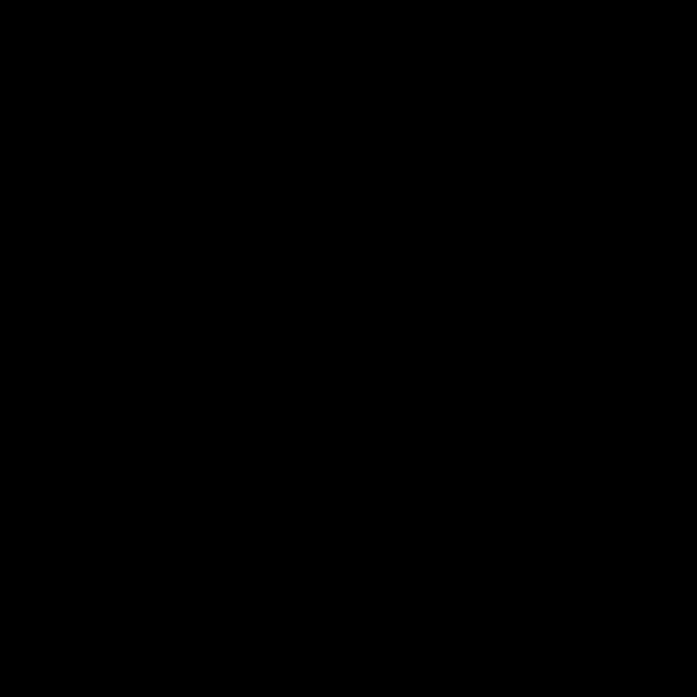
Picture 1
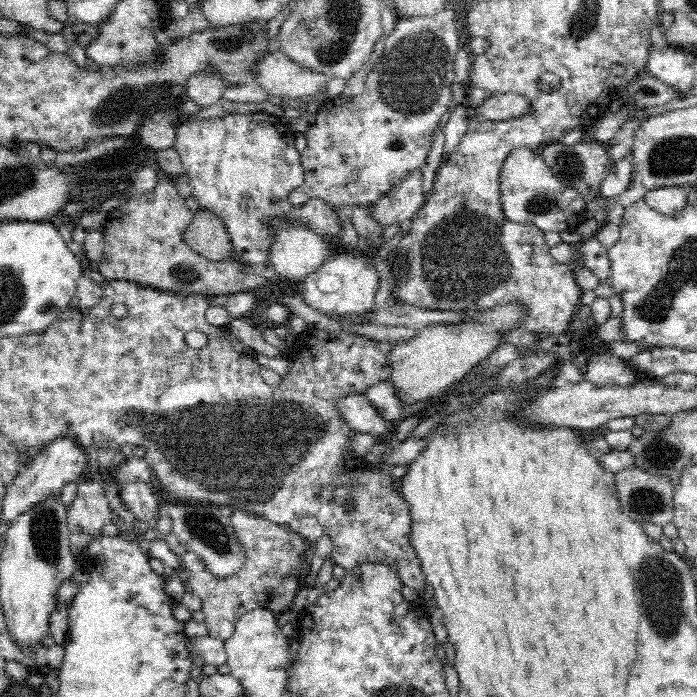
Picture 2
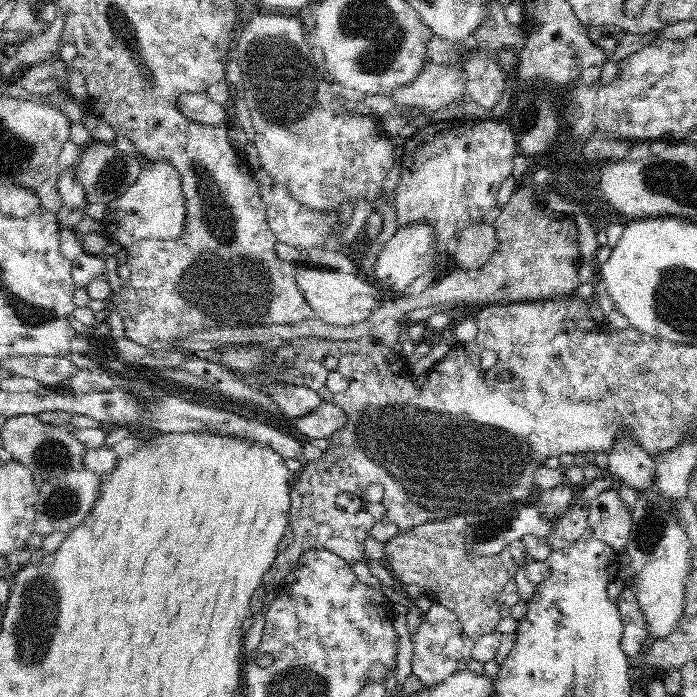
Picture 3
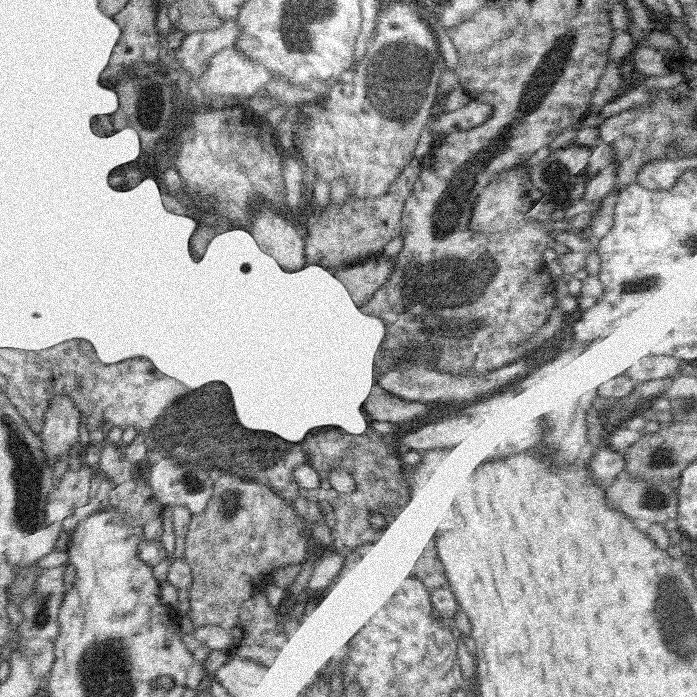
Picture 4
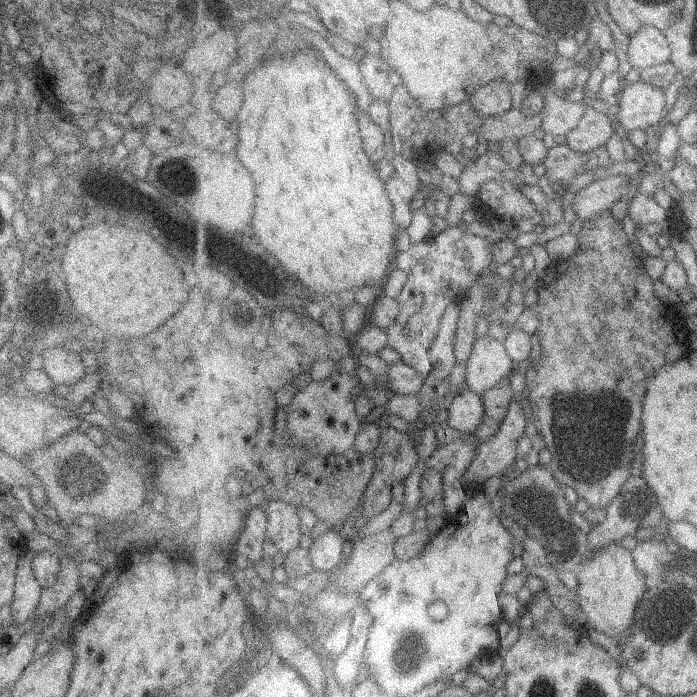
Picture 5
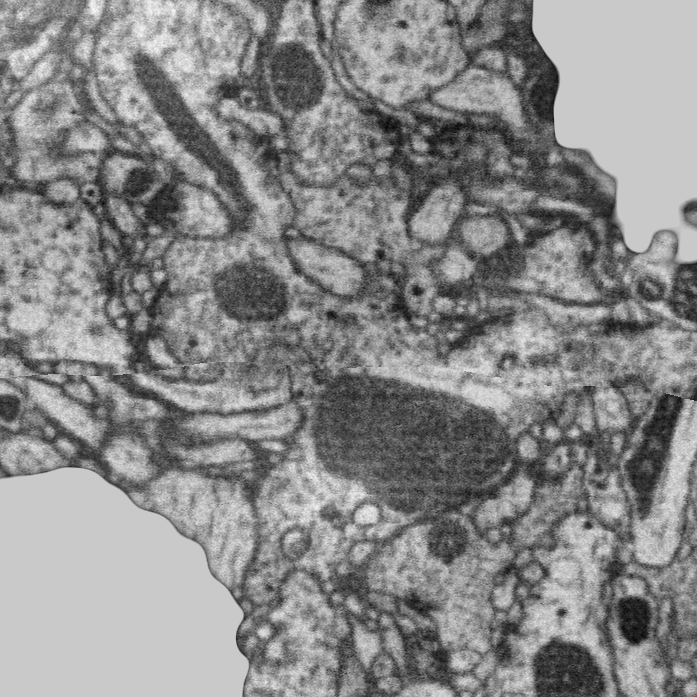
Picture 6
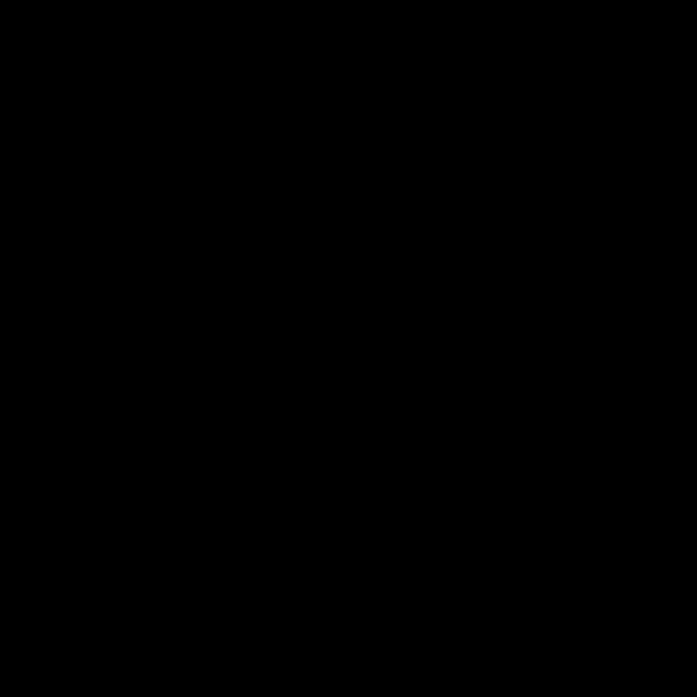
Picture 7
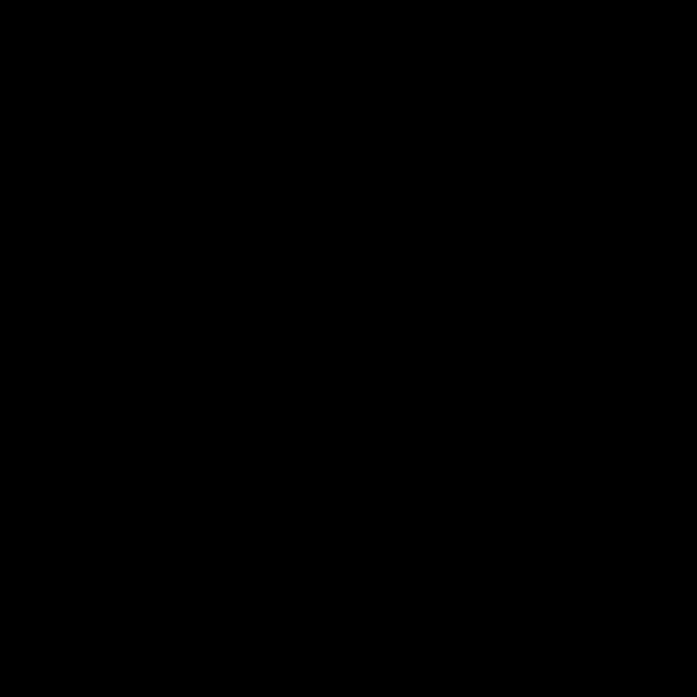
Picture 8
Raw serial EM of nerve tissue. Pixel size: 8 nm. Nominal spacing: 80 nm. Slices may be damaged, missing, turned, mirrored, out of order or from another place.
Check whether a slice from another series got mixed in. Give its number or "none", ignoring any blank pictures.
5

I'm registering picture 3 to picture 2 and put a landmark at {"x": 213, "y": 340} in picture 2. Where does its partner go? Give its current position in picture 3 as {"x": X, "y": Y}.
{"x": 472, "y": 357}

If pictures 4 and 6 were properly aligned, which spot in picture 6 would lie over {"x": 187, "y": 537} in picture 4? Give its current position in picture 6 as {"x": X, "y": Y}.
{"x": 492, "y": 563}

